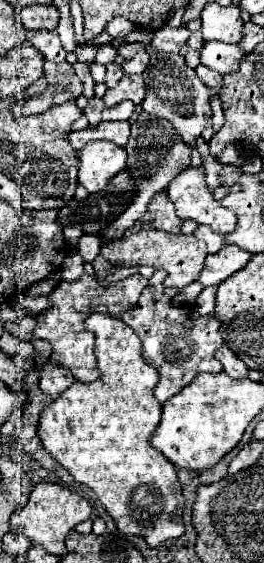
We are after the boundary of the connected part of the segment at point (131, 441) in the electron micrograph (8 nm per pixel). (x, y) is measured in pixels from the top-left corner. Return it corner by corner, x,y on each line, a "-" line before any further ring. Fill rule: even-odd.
93,313
87,317
85,327
95,333
95,357
101,377
95,383
77,381
61,397
57,397
43,411
37,435
45,451
59,465
63,465
77,483
83,483
97,493
121,533
143,537
149,547
159,547
161,543
177,539
185,533
183,521
179,521
185,499
181,495
177,469
149,443
149,435
153,435
161,421
161,403
153,395
159,373
143,359
141,339
119,317

